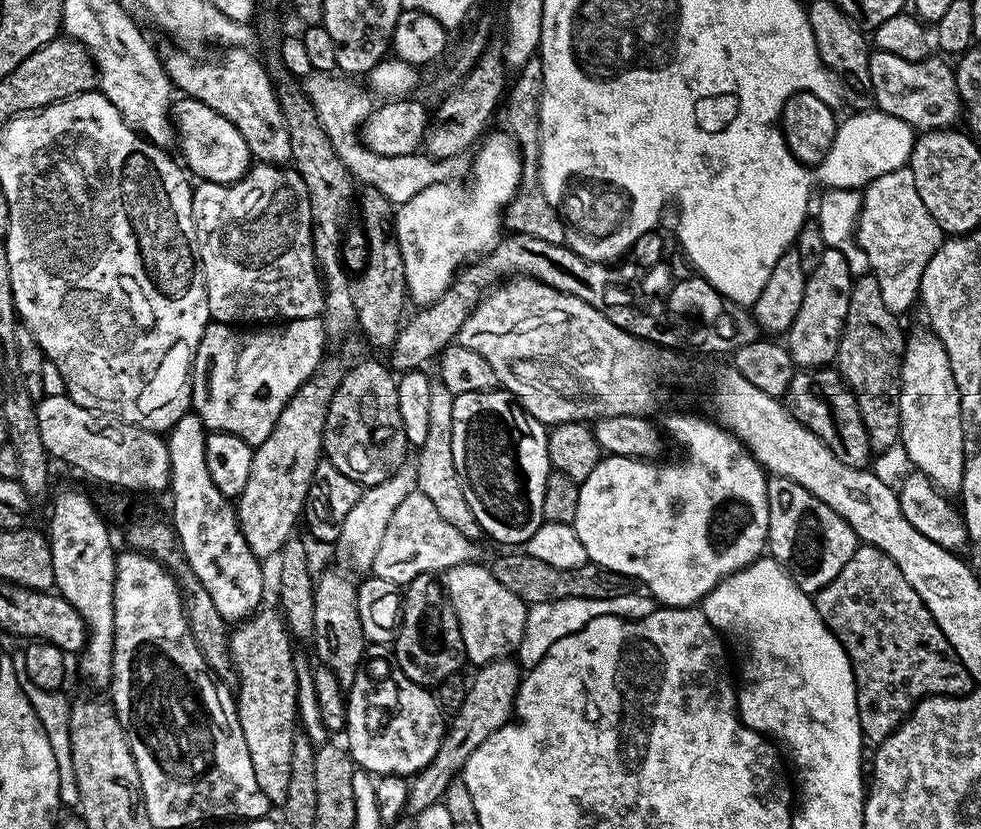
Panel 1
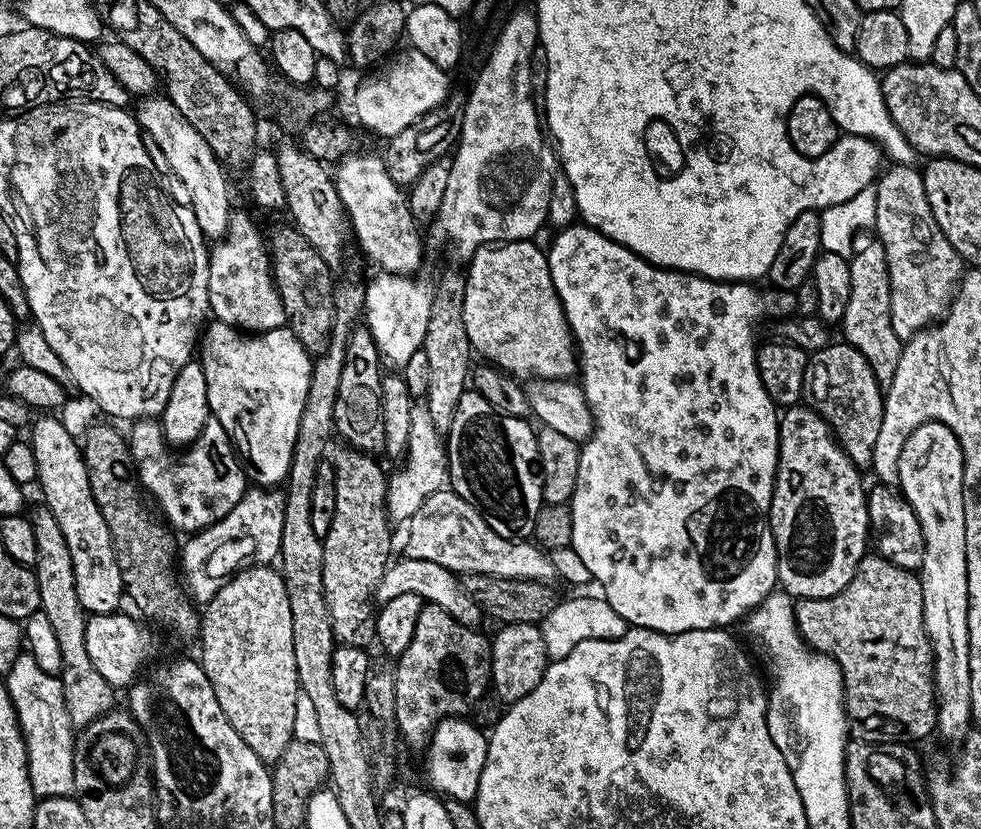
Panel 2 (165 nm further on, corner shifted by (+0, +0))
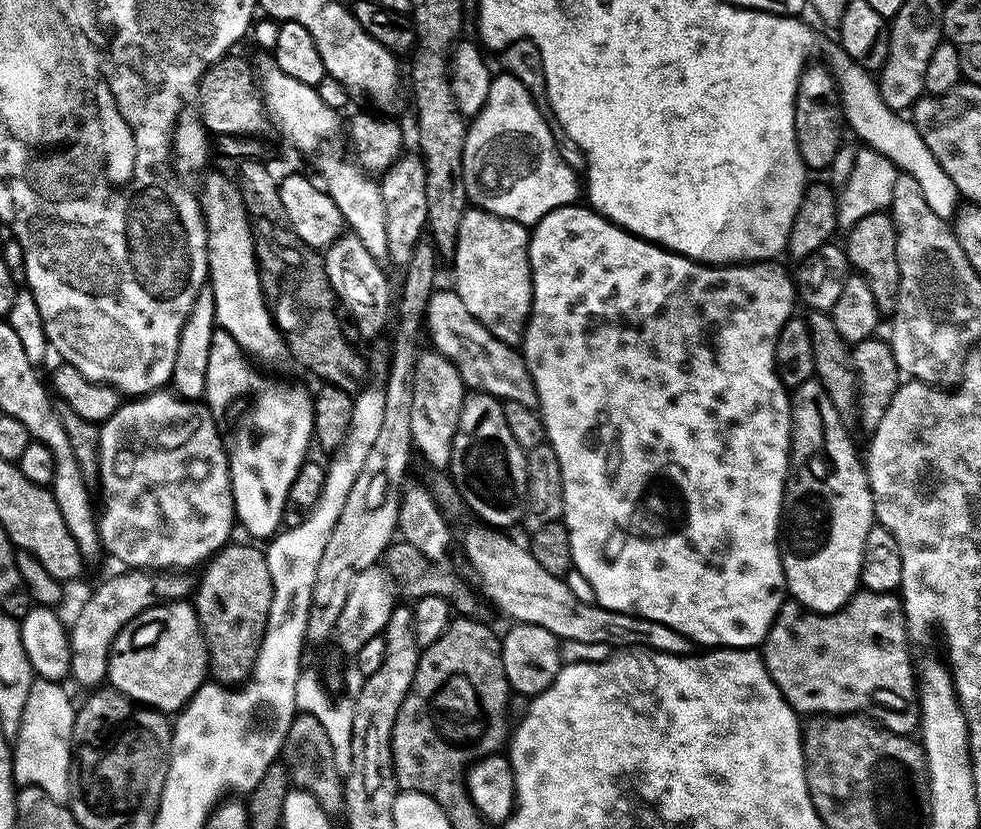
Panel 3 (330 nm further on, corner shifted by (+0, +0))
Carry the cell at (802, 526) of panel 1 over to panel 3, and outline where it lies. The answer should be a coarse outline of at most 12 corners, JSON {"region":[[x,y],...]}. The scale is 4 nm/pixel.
{"region":[[815,378],[790,396],[784,583],[811,612],[858,591],[865,461]]}

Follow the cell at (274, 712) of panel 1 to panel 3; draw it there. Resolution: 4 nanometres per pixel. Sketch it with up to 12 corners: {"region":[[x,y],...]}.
{"region":[[229,542],[194,607],[210,676],[252,675],[272,601],[263,547]]}

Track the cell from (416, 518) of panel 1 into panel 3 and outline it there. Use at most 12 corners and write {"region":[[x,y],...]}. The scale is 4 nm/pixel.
{"region":[[511,535],[464,536],[484,592],[567,642],[686,656],[678,630],[599,604]]}

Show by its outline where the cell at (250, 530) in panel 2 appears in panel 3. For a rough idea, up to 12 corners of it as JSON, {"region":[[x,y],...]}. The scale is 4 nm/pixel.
{"region":[[120,570],[70,620],[71,679],[104,684],[118,633],[184,600],[188,574]]}

